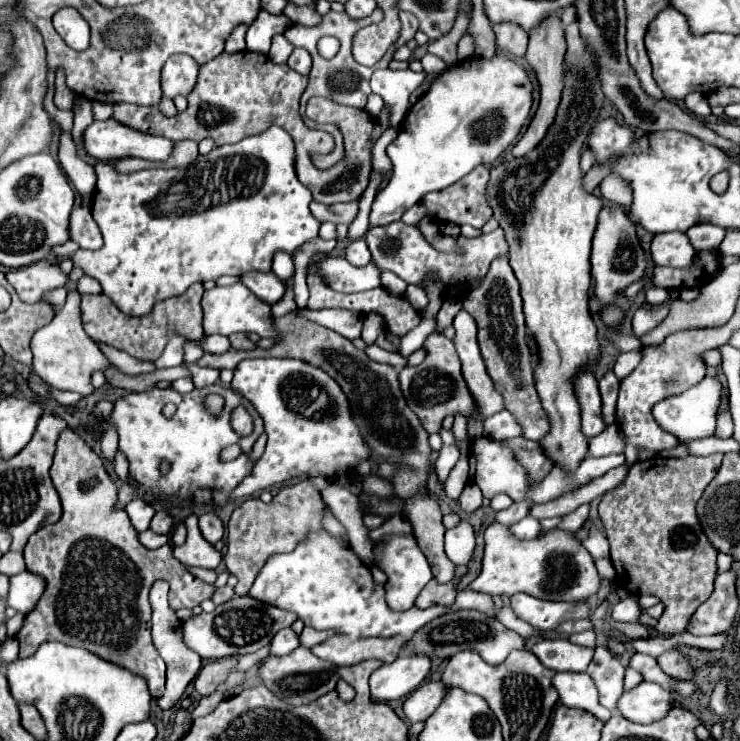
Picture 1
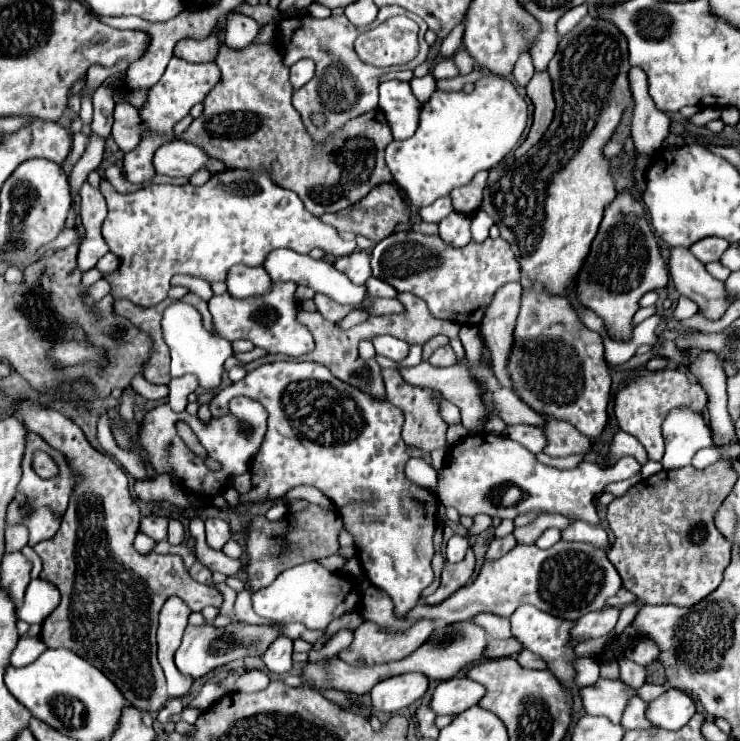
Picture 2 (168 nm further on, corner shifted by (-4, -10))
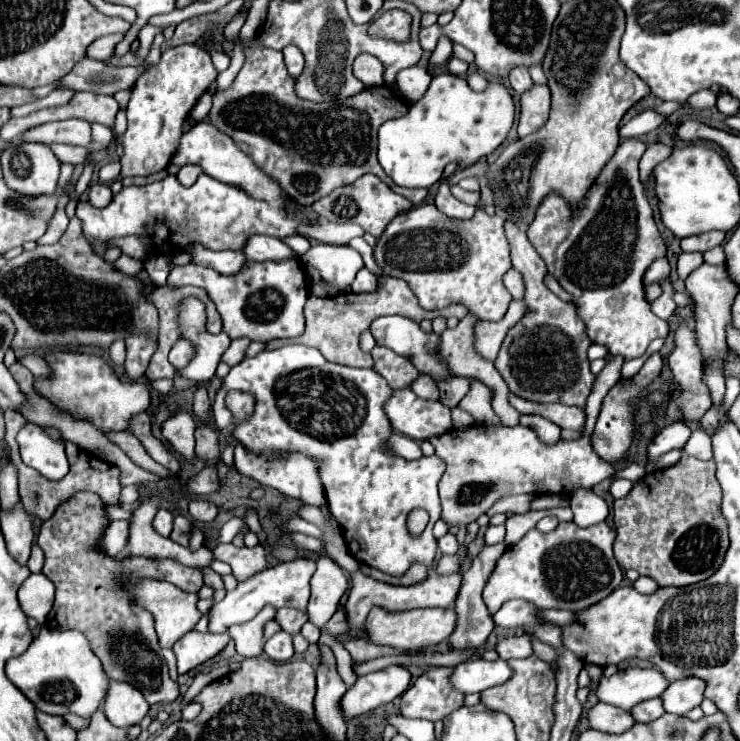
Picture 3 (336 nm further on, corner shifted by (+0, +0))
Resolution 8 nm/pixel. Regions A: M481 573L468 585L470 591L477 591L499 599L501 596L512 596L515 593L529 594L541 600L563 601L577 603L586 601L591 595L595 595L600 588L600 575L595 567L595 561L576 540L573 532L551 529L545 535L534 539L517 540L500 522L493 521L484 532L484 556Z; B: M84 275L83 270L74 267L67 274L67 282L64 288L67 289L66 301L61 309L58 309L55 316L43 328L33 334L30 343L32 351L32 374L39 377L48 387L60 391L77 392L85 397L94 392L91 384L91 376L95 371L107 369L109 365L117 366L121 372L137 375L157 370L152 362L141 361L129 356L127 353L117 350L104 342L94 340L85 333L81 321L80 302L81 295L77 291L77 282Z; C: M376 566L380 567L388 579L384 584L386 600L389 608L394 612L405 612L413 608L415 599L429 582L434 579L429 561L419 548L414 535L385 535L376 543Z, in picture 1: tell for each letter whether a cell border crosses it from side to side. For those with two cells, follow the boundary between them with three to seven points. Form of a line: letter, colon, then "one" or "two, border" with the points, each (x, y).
A: one
B: two, border (93, 341), (101, 352), (111, 364)
C: one

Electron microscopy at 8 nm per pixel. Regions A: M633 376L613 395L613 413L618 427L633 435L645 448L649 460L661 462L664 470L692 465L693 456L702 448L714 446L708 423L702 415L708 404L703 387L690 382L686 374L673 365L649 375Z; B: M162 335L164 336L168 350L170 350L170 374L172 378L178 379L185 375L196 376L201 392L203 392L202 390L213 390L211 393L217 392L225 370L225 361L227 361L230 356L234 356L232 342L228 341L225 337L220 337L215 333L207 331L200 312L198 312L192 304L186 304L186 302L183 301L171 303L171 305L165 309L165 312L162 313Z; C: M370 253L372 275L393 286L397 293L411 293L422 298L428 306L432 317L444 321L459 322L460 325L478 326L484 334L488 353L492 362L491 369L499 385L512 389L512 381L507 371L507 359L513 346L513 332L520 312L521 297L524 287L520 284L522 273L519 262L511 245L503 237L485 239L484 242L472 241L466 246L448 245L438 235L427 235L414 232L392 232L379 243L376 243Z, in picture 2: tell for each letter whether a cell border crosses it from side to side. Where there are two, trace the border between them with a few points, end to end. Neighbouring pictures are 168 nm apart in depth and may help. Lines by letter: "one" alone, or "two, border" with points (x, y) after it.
A: two, border (701, 413), (680, 407), (674, 408), (663, 419), (663, 454), (660, 461)
B: one
C: two, border (519, 281), (507, 282), (495, 291), (480, 326)

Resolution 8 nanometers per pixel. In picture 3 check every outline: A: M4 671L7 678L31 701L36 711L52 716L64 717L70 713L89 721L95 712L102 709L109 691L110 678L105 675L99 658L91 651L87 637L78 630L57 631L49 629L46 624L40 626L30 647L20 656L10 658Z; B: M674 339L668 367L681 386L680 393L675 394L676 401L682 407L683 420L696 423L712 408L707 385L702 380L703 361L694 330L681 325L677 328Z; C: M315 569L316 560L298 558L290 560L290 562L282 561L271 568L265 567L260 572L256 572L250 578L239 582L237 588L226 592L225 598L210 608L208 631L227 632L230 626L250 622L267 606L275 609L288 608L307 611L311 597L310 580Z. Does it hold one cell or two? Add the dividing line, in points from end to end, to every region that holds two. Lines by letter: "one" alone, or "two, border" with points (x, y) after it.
A: one
B: one
C: one

